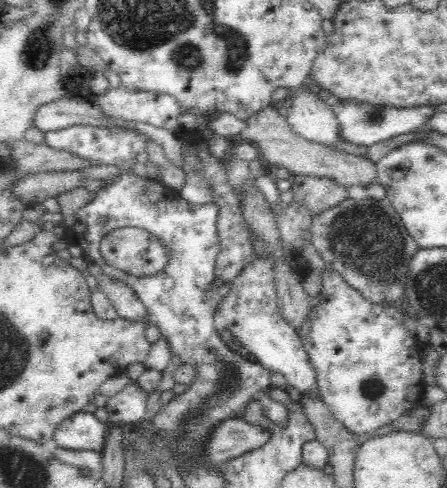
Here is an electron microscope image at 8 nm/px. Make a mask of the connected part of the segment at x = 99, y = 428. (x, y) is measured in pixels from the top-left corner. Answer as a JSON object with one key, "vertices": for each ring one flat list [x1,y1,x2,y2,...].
{"vertices":[[79,411,58,426,53,439,64,449,101,452,106,434,106,423,102,423,94,413]]}

